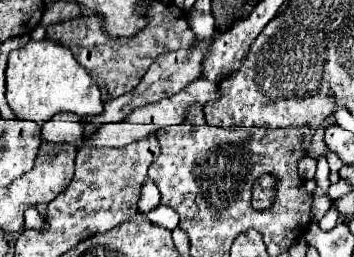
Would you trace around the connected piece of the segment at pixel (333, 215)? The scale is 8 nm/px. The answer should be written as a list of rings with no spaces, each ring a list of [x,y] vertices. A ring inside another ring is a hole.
[[[334,202],[330,204],[330,208],[328,208],[328,212],[322,216],[322,220],[318,222],[318,226],[322,228],[322,230],[332,230],[334,226],[338,224],[338,208],[334,208]]]

